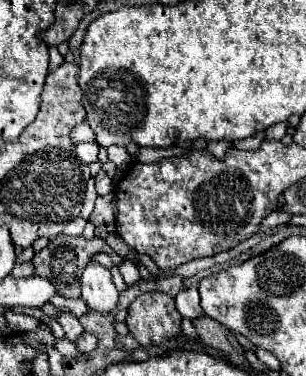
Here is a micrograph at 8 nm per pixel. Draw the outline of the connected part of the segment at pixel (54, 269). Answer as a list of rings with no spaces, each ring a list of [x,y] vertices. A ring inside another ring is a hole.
[[[58,235],[56,239],[50,239],[48,247],[44,247],[40,253],[34,255],[32,263],[34,263],[34,269],[38,275],[42,277],[48,277],[56,287],[58,291],[62,291],[64,297],[78,297],[80,295],[80,275],[82,275],[82,267],[86,267],[86,263],[90,261],[90,257],[94,253],[108,253],[108,255],[116,255],[114,249],[104,241],[104,239],[86,239],[86,237],[70,237],[70,235]]]

